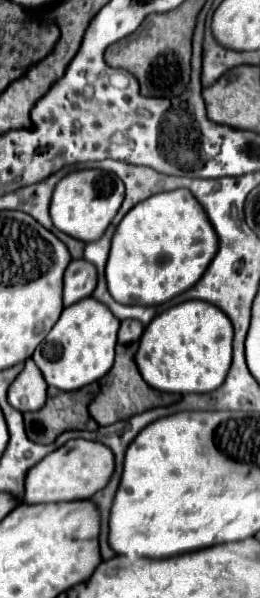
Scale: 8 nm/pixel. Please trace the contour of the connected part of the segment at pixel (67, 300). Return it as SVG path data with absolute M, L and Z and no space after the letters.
M84 259L72 261L64 273L64 307L86 299L96 287L96 267Z

